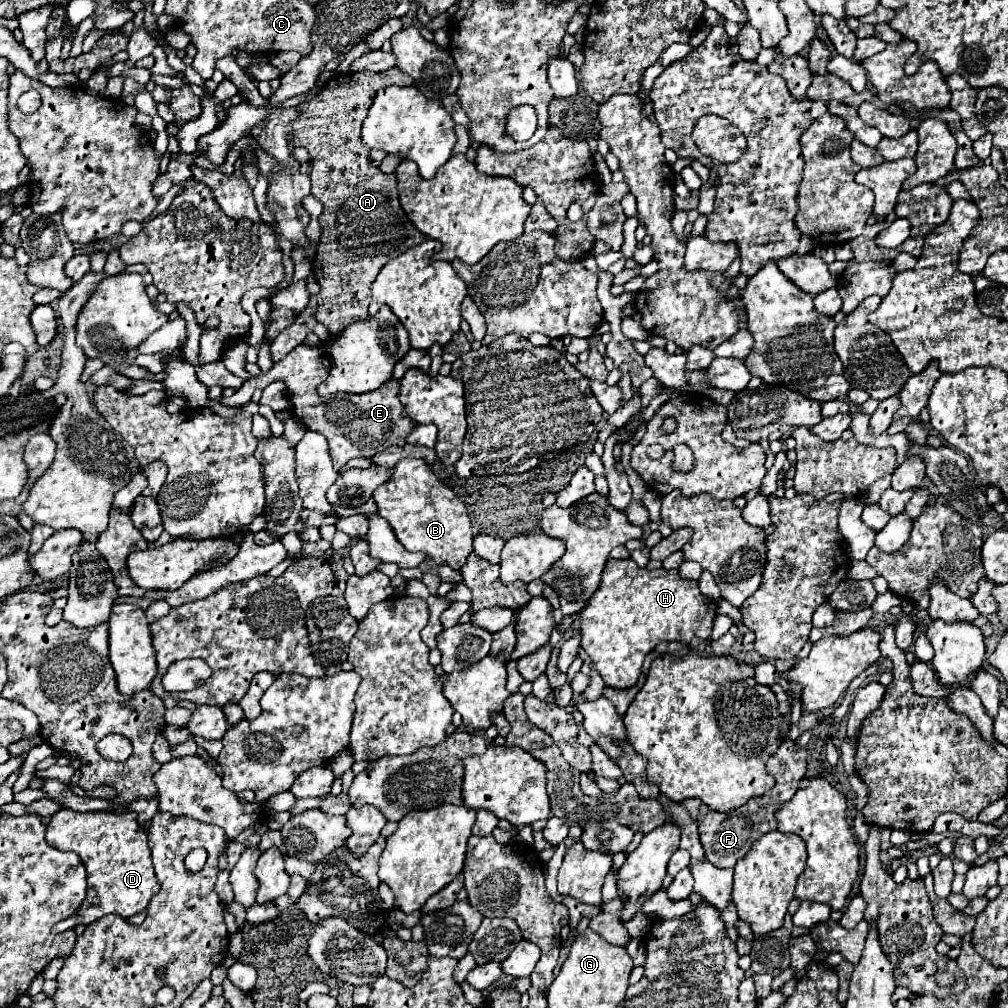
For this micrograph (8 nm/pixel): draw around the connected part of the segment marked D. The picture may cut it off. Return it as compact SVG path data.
M61 809L53 815L47 825L47 843L61 851L75 851L81 863L87 869L87 897L79 911L63 921L59 921L53 929L55 933L63 933L67 929L75 929L77 925L91 925L93 921L117 913L123 919L129 919L135 913L147 909L151 897L159 893L159 881L153 871L151 851L147 845L145 829L137 823L133 813L109 813L109 811L93 811L93 813L77 813L71 809Z

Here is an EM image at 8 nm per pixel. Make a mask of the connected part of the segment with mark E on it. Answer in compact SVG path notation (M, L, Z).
M299 345L283 361L277 361L269 373L263 373L245 381L243 387L235 391L231 397L221 397L221 403L227 407L241 407L251 401L251 393L255 389L265 389L269 383L273 383L273 379L285 381L293 415L299 421L303 421L307 429L325 435L329 443L329 455L337 471L341 471L341 467L353 457L371 459L375 453L381 453L393 445L403 447L415 423L407 417L405 407L399 401L399 383L391 379L381 389L365 395L341 395L341 399L333 399L333 397L323 399L313 391L317 389L317 385L321 385L327 379L329 369L331 369L329 355L323 355L321 351L307 345Z

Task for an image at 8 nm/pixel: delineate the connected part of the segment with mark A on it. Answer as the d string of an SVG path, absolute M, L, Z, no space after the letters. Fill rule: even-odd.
M395 67L381 73L371 73L371 71L335 73L321 87L321 93L303 105L293 125L293 133L295 133L293 145L305 147L309 151L309 163L313 167L311 195L323 203L323 213L319 217L321 239L319 239L317 255L313 259L313 275L315 275L315 281L321 285L319 309L315 317L331 331L331 335L339 335L349 323L365 321L369 317L367 307L371 301L371 283L377 279L381 267L391 259L395 259L399 253L405 253L407 249L425 241L425 235L419 229L415 229L415 225L407 219L405 211L399 205L395 175L381 173L369 161L369 149L361 141L361 123L367 117L367 111L377 91L393 85L409 87L413 85L413 81L407 73Z

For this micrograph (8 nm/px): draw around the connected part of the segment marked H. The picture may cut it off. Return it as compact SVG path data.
M609 559L603 571L603 579L599 589L589 599L587 607L579 613L579 633L581 633L581 647L591 657L591 663L595 671L603 677L607 687L613 689L629 689L637 683L643 659L649 651L655 649L661 641L679 641L689 643L693 637L709 639L713 619L717 615L717 603L709 597L705 597L699 591L699 585L695 581L687 581L679 575L677 569L641 569L631 559Z

